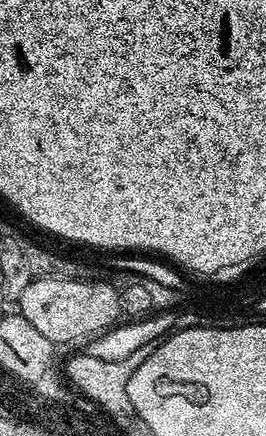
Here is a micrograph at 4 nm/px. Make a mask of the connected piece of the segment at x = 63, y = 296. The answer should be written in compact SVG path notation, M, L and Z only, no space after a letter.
M33 278L30 285L22 292L22 297L18 301L18 311L42 333L52 344L76 343L87 340L89 337L97 336L109 328L117 326L121 318L120 313L120 293L113 287L111 282L96 283L95 278L91 279L63 279L63 278Z

